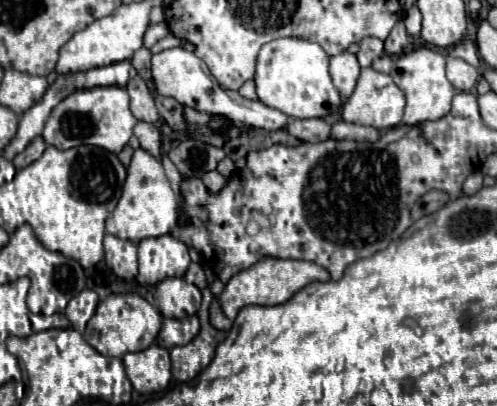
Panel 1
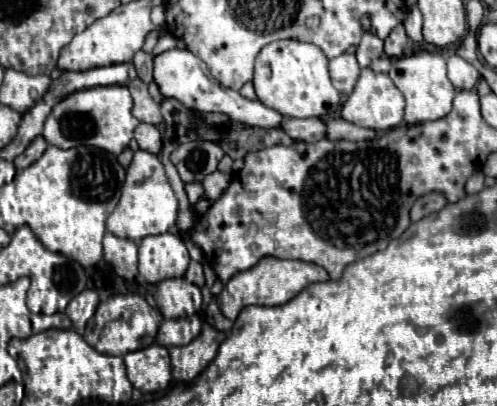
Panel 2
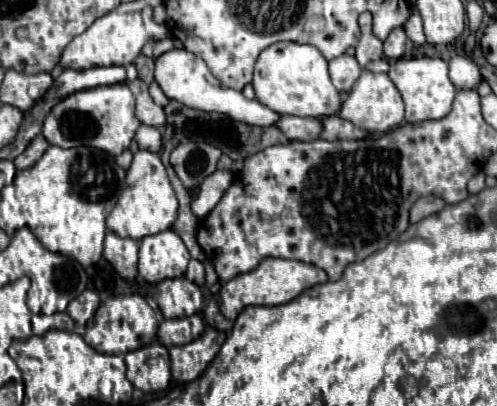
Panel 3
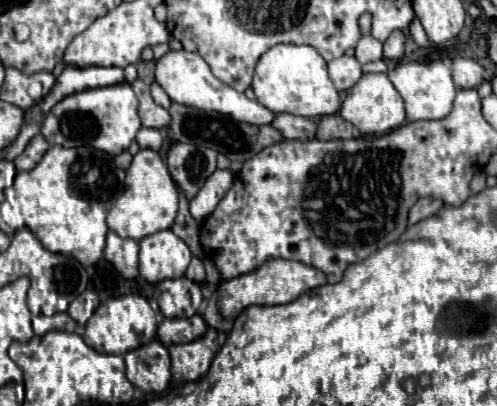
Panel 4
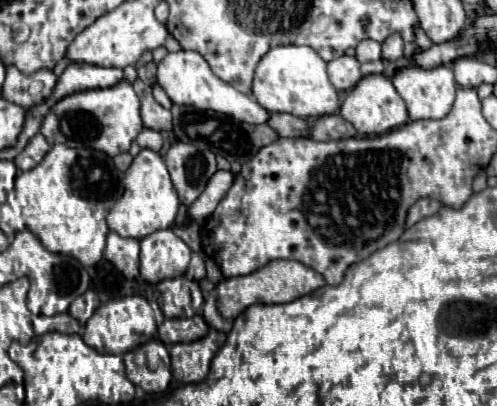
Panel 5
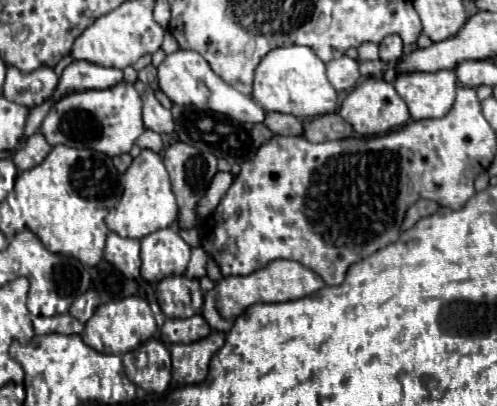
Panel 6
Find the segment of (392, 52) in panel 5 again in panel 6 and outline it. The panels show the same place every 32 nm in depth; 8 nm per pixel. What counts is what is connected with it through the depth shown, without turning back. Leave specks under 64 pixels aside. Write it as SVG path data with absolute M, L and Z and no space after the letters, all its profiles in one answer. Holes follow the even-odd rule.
M392 34L392 36L386 36L382 42L380 42L380 60L390 64L390 62L396 62L402 58L402 38Z

